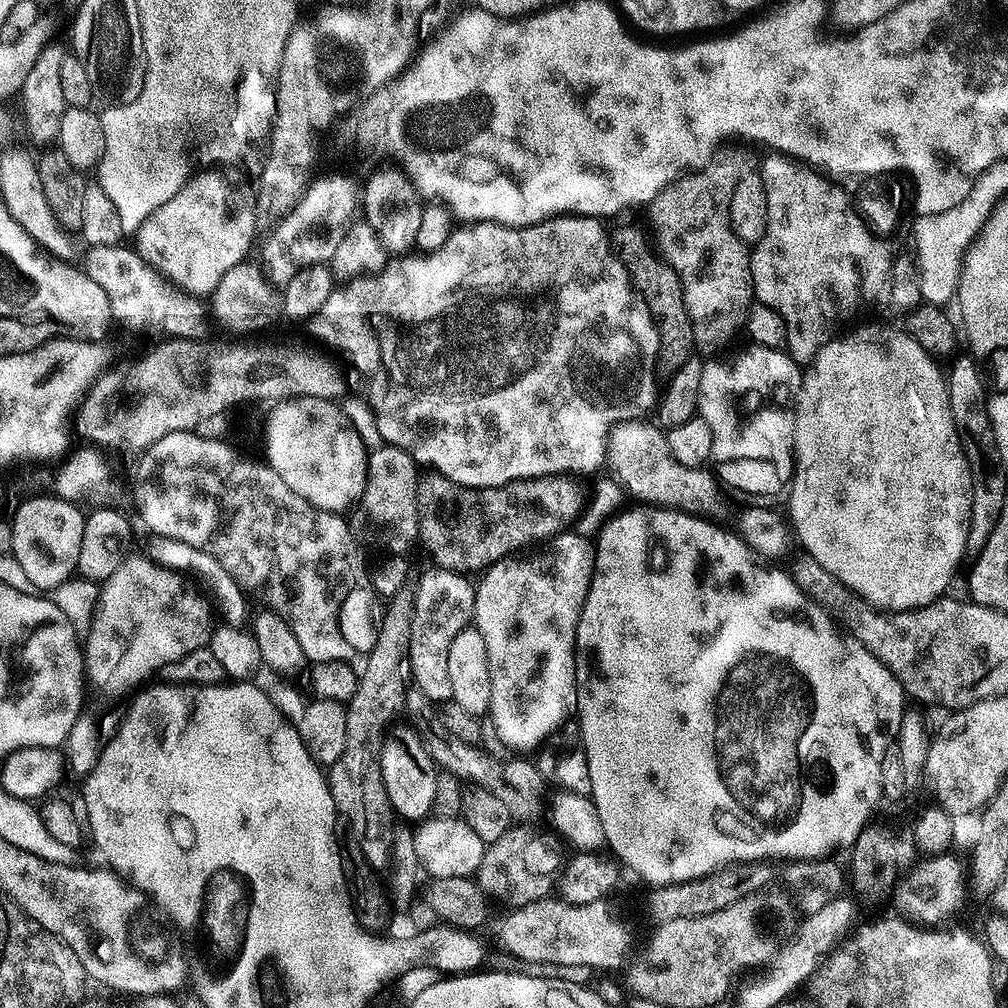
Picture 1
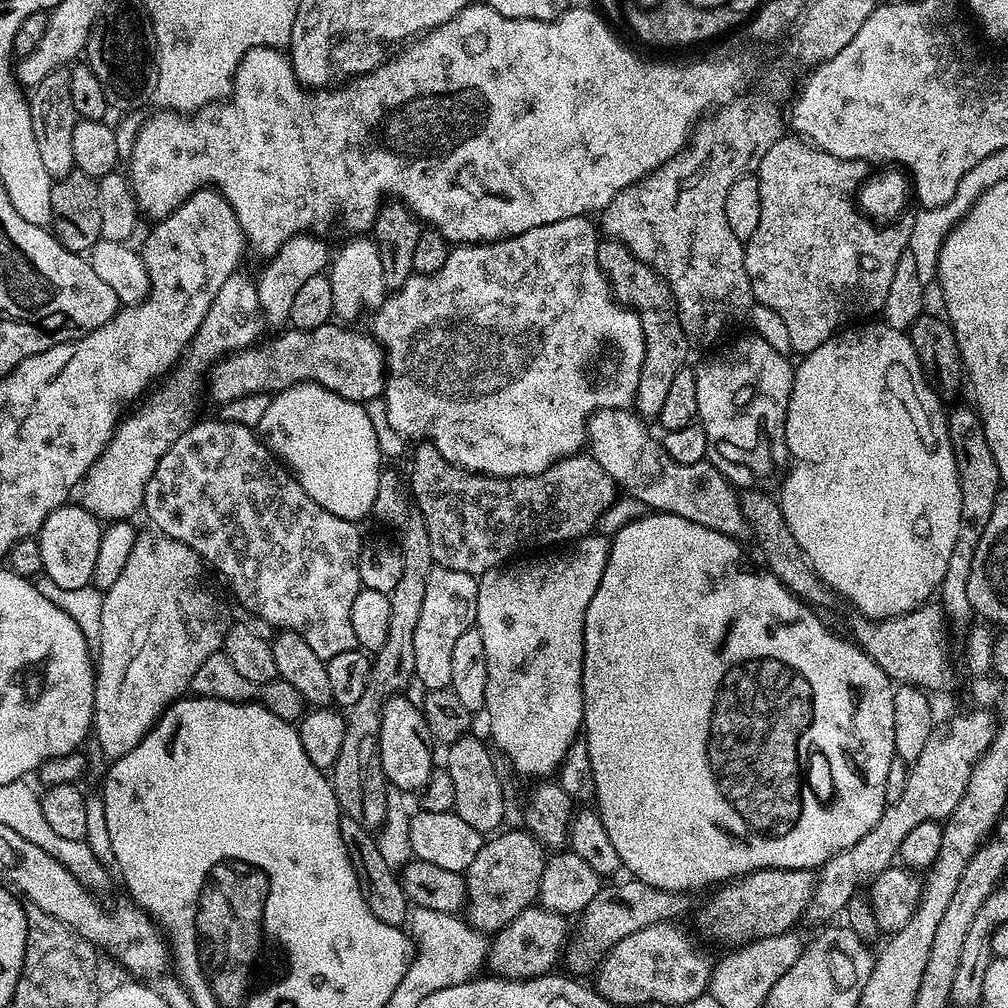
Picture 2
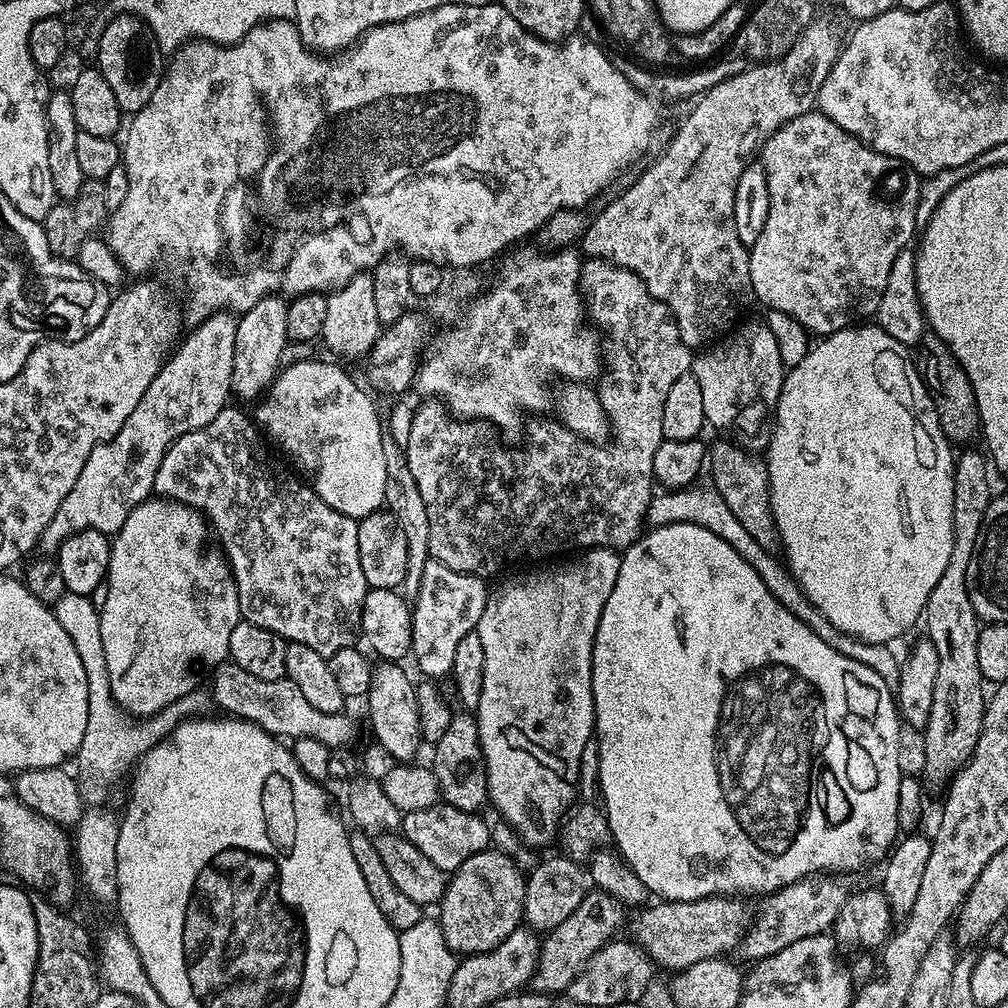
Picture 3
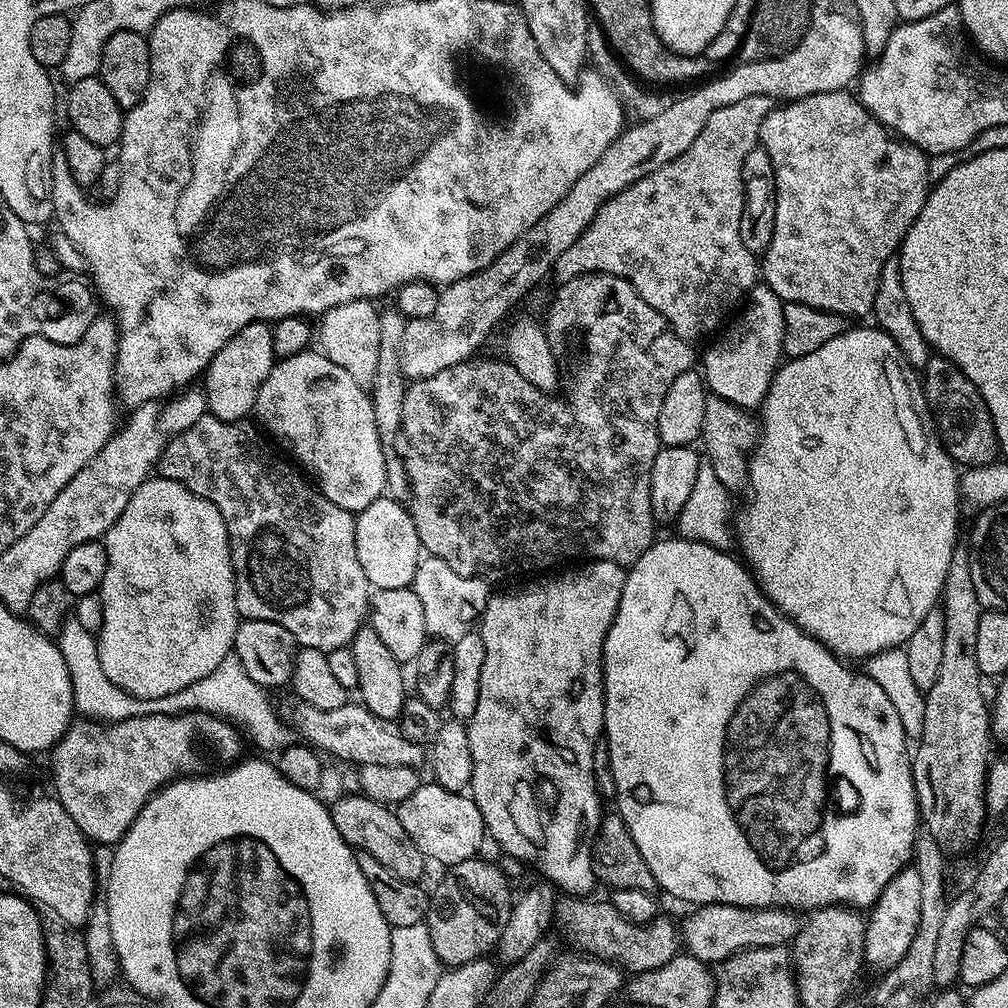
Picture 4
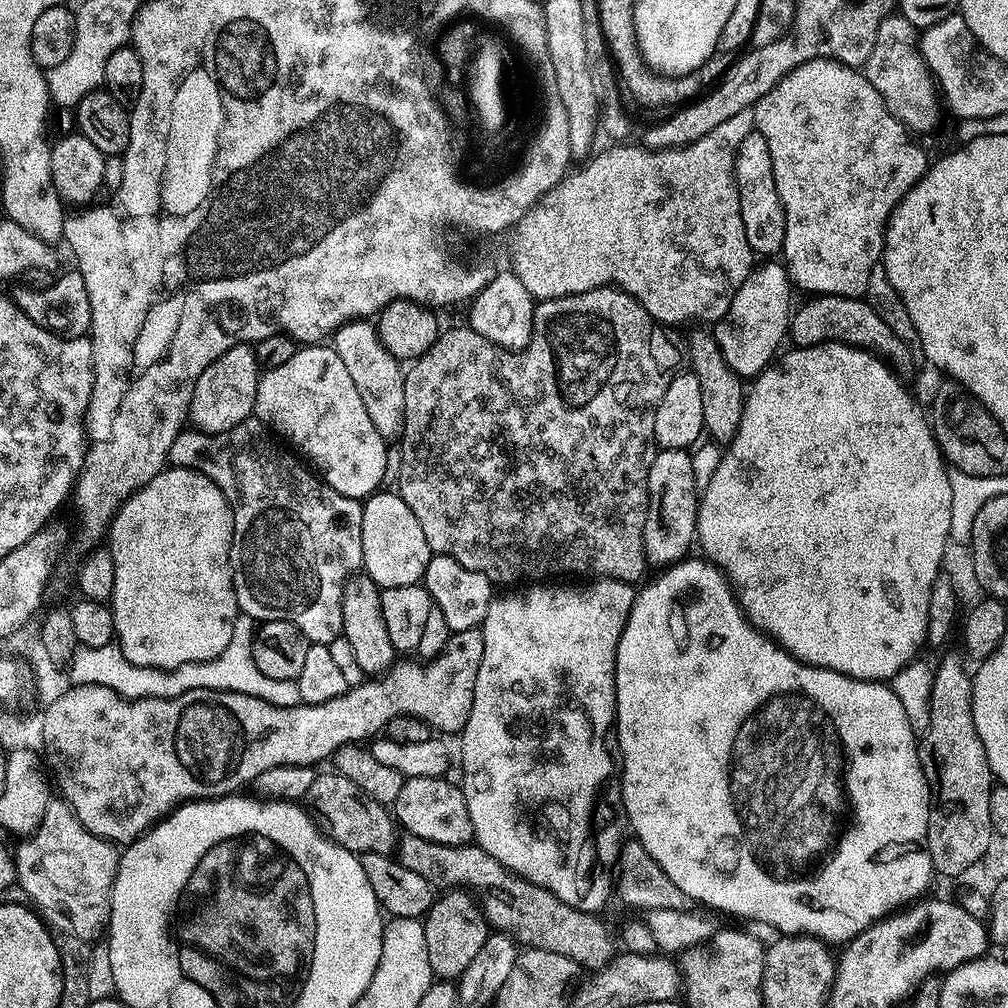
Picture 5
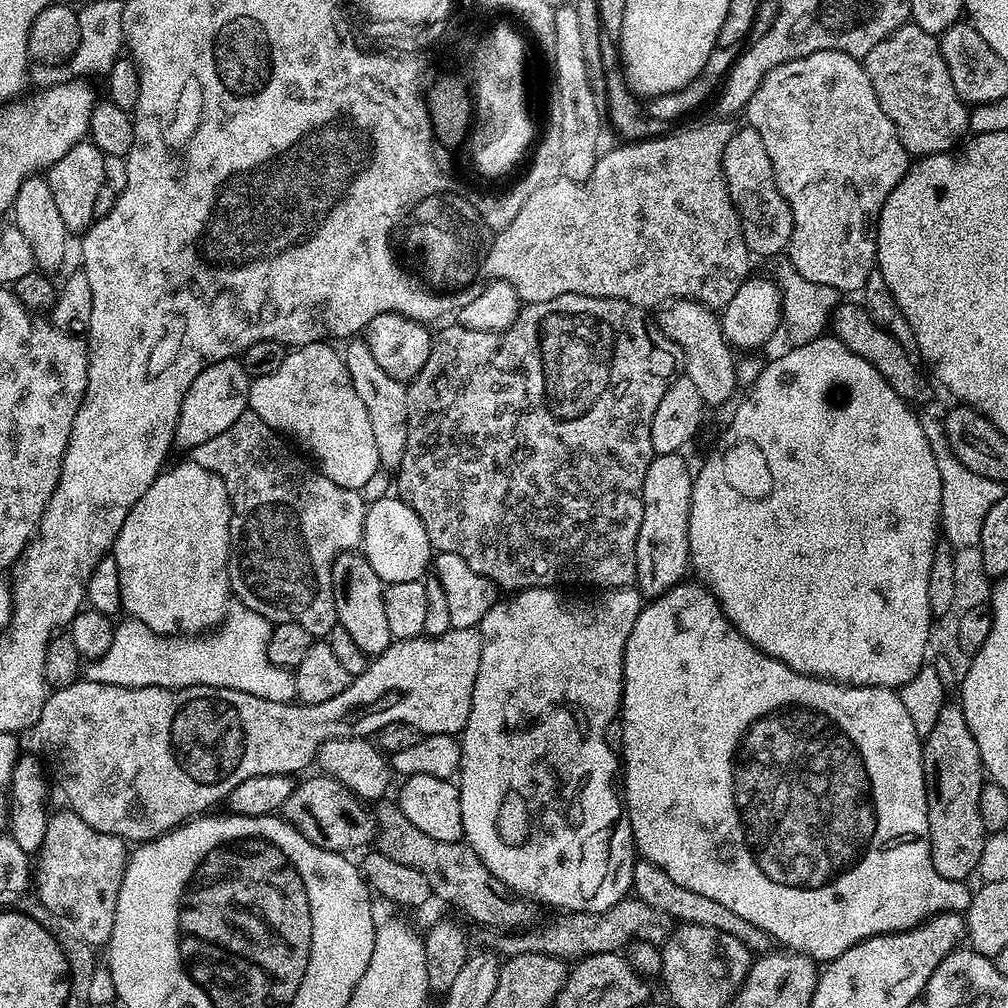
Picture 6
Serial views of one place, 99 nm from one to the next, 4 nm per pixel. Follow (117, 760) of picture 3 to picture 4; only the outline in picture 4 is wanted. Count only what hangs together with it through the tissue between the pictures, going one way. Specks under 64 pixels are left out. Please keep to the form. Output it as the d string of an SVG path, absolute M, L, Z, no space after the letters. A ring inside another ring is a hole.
M69 618L64 621L58 633L58 643L62 650L62 658L66 658L66 670L70 670L75 711L85 717L97 722L115 722L153 714L176 716L180 712L209 712L239 726L243 733L246 736L248 734L249 738L264 751L261 753L279 754L283 748L289 748L294 743L293 729L276 717L276 712L268 701L269 689L254 682L254 678L250 678L250 674L242 670L242 662L238 662L235 654L230 654L225 660L218 662L218 670L206 674L206 678L198 678L198 682L166 698L143 701L134 698L128 692L123 692L114 682L110 682L110 678L106 678L106 670L102 670L102 662L96 649L97 641L93 633L82 630L82 625L76 619Z

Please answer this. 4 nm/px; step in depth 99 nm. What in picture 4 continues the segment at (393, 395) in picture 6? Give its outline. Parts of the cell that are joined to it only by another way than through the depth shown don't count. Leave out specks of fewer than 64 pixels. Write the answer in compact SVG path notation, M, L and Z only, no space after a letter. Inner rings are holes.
M371 300L346 302L323 313L318 320L319 351L328 356L334 366L342 366L342 370L346 370L354 382L365 386L371 386L375 382L378 367L380 312L376 306Z

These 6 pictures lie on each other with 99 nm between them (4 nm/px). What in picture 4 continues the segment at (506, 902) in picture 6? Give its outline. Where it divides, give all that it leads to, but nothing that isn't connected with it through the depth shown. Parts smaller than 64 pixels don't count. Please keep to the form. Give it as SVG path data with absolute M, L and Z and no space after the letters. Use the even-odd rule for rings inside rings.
M566 896L559 899L554 908L555 923L564 928L569 940L578 947L575 949L581 953L608 960L630 974L657 969L679 953L679 929L664 914L657 915L648 924L630 923L614 909L610 900L598 902L588 899L592 898Z

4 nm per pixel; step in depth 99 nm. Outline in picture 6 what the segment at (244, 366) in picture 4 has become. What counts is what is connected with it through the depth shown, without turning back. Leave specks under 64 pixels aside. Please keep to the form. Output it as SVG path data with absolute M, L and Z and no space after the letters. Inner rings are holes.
M239 359L223 360L210 365L190 386L186 398L182 402L182 410L178 414L175 443L185 450L197 448L202 442L210 442L222 430L230 430L234 422L238 422L241 414L249 411L248 386L250 377Z

